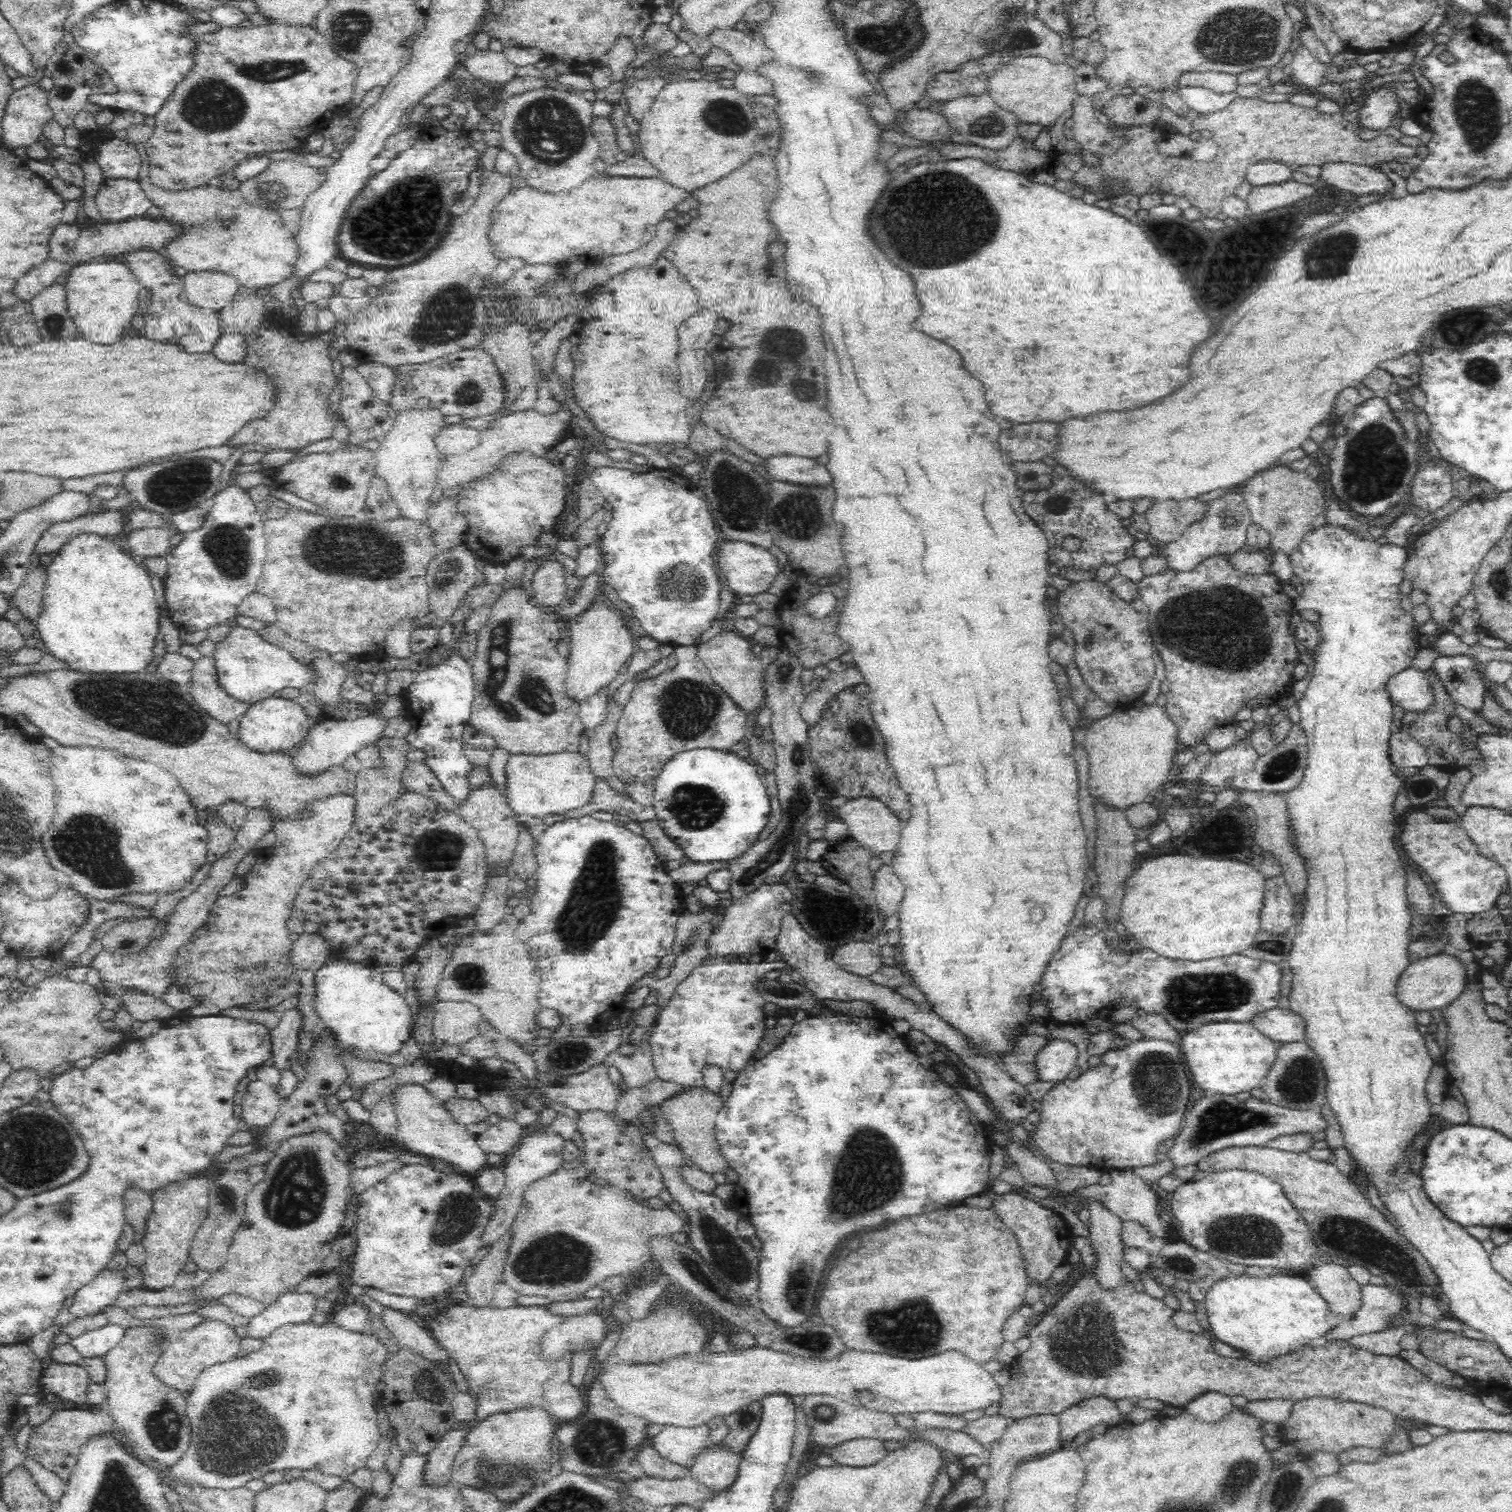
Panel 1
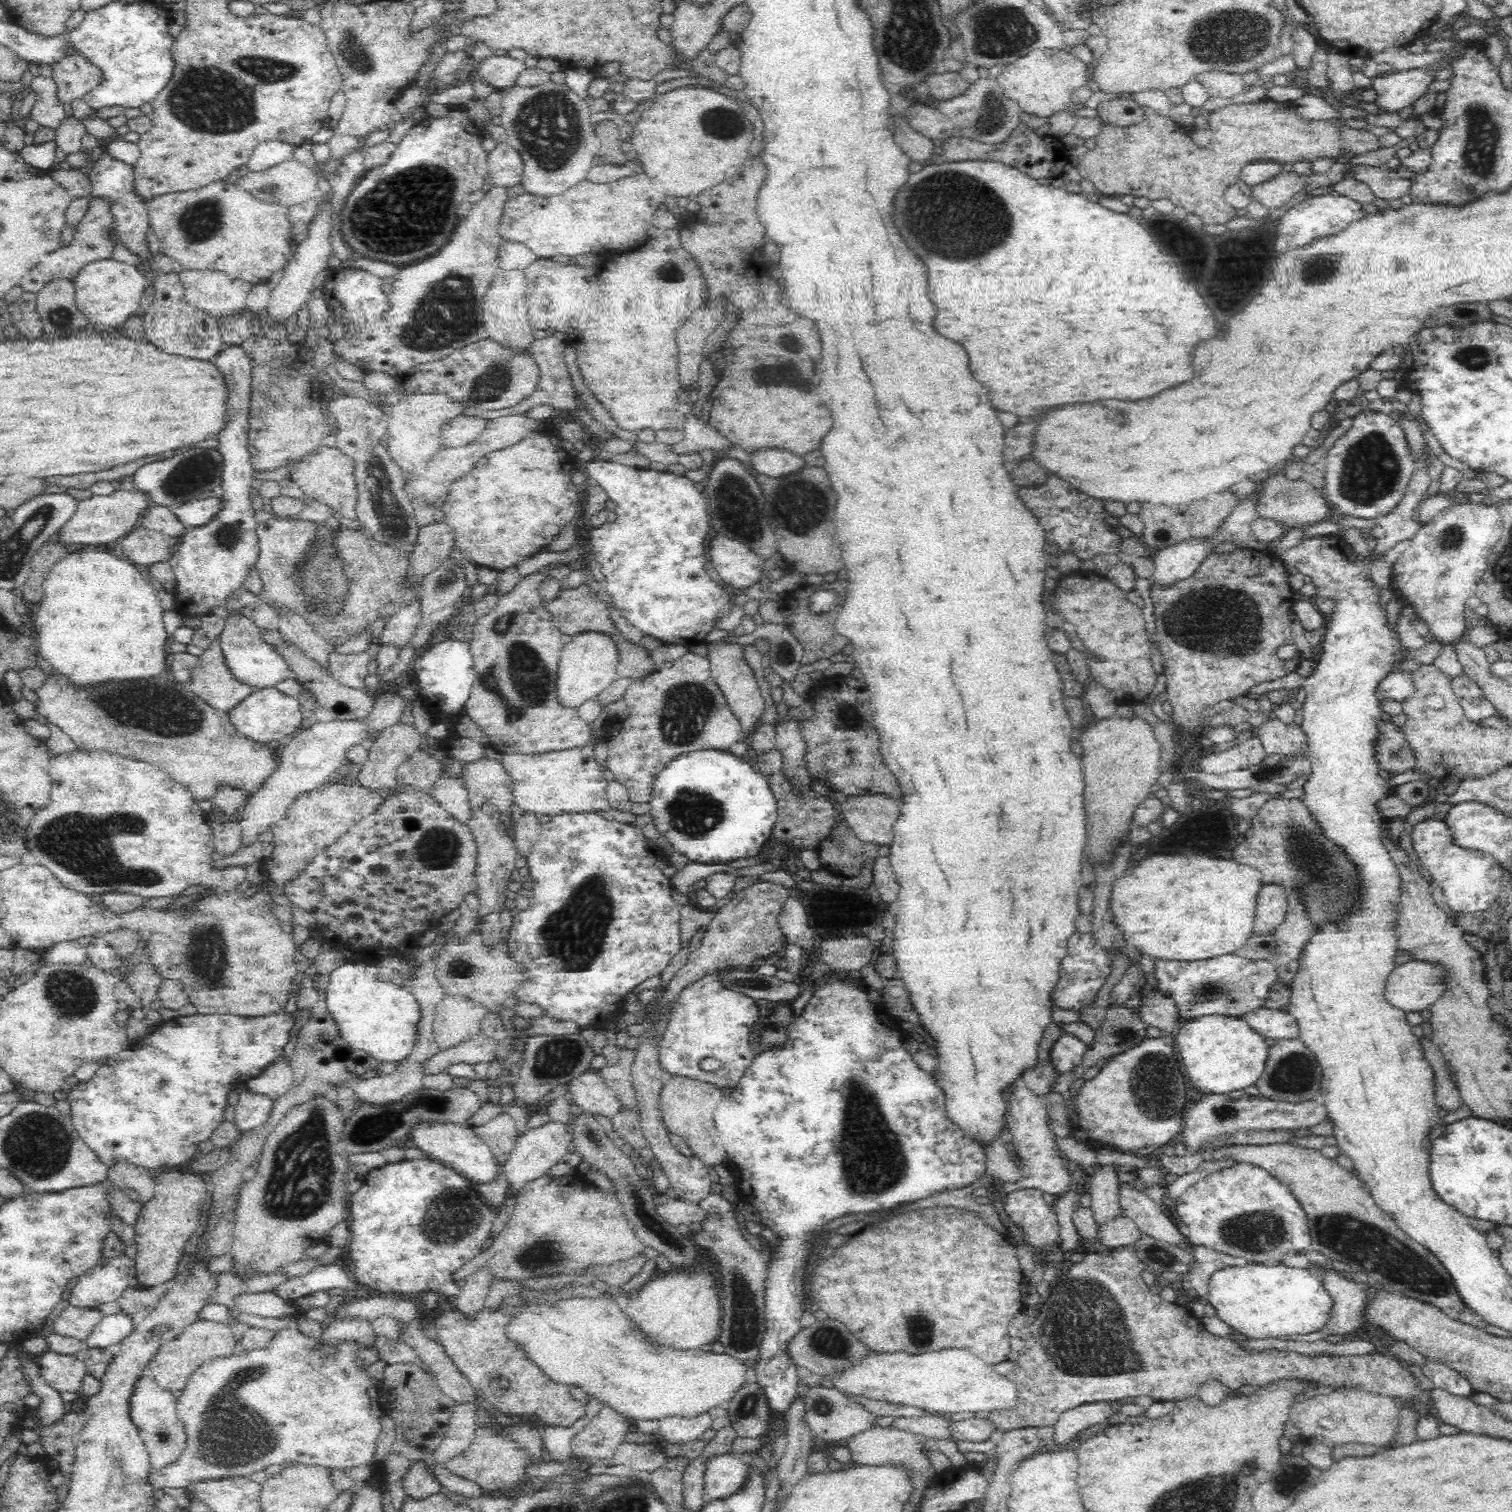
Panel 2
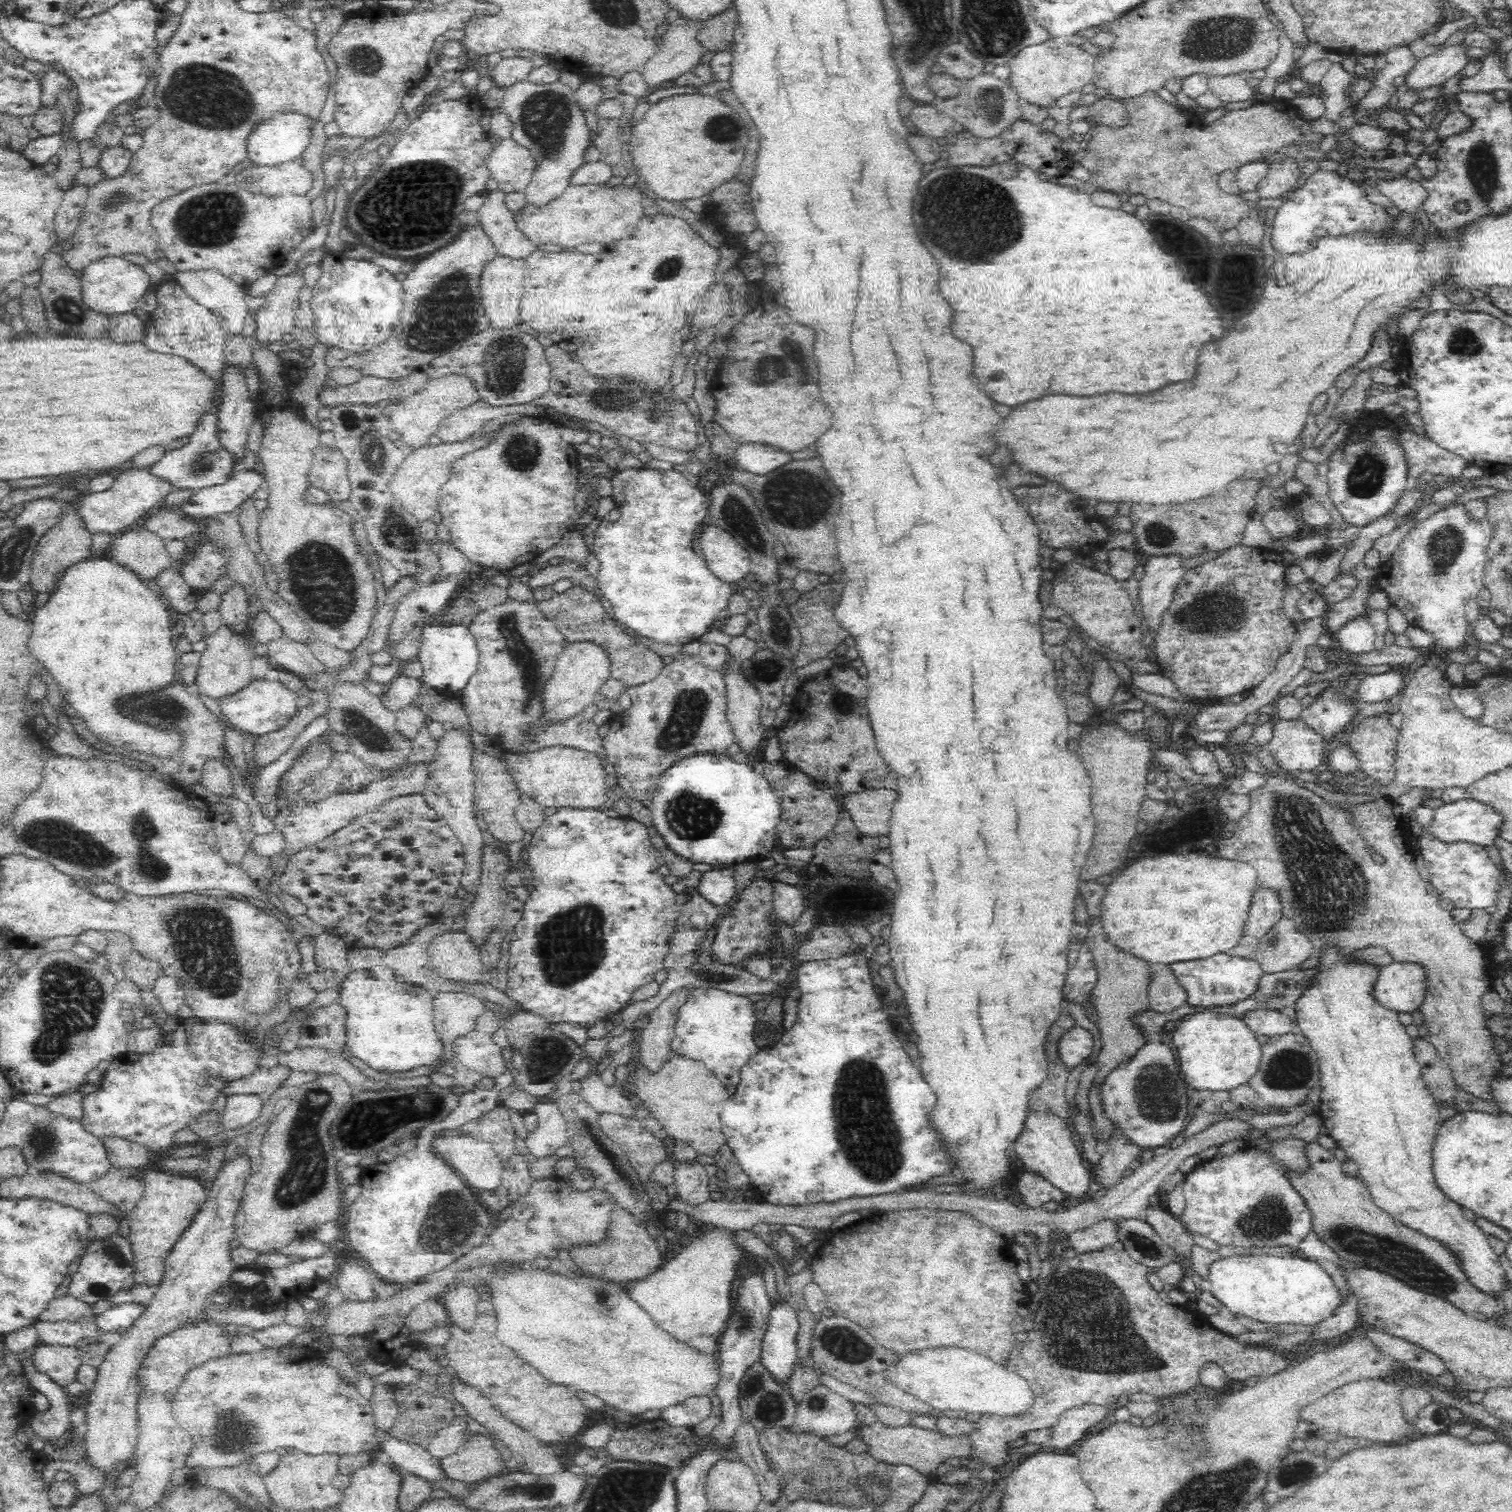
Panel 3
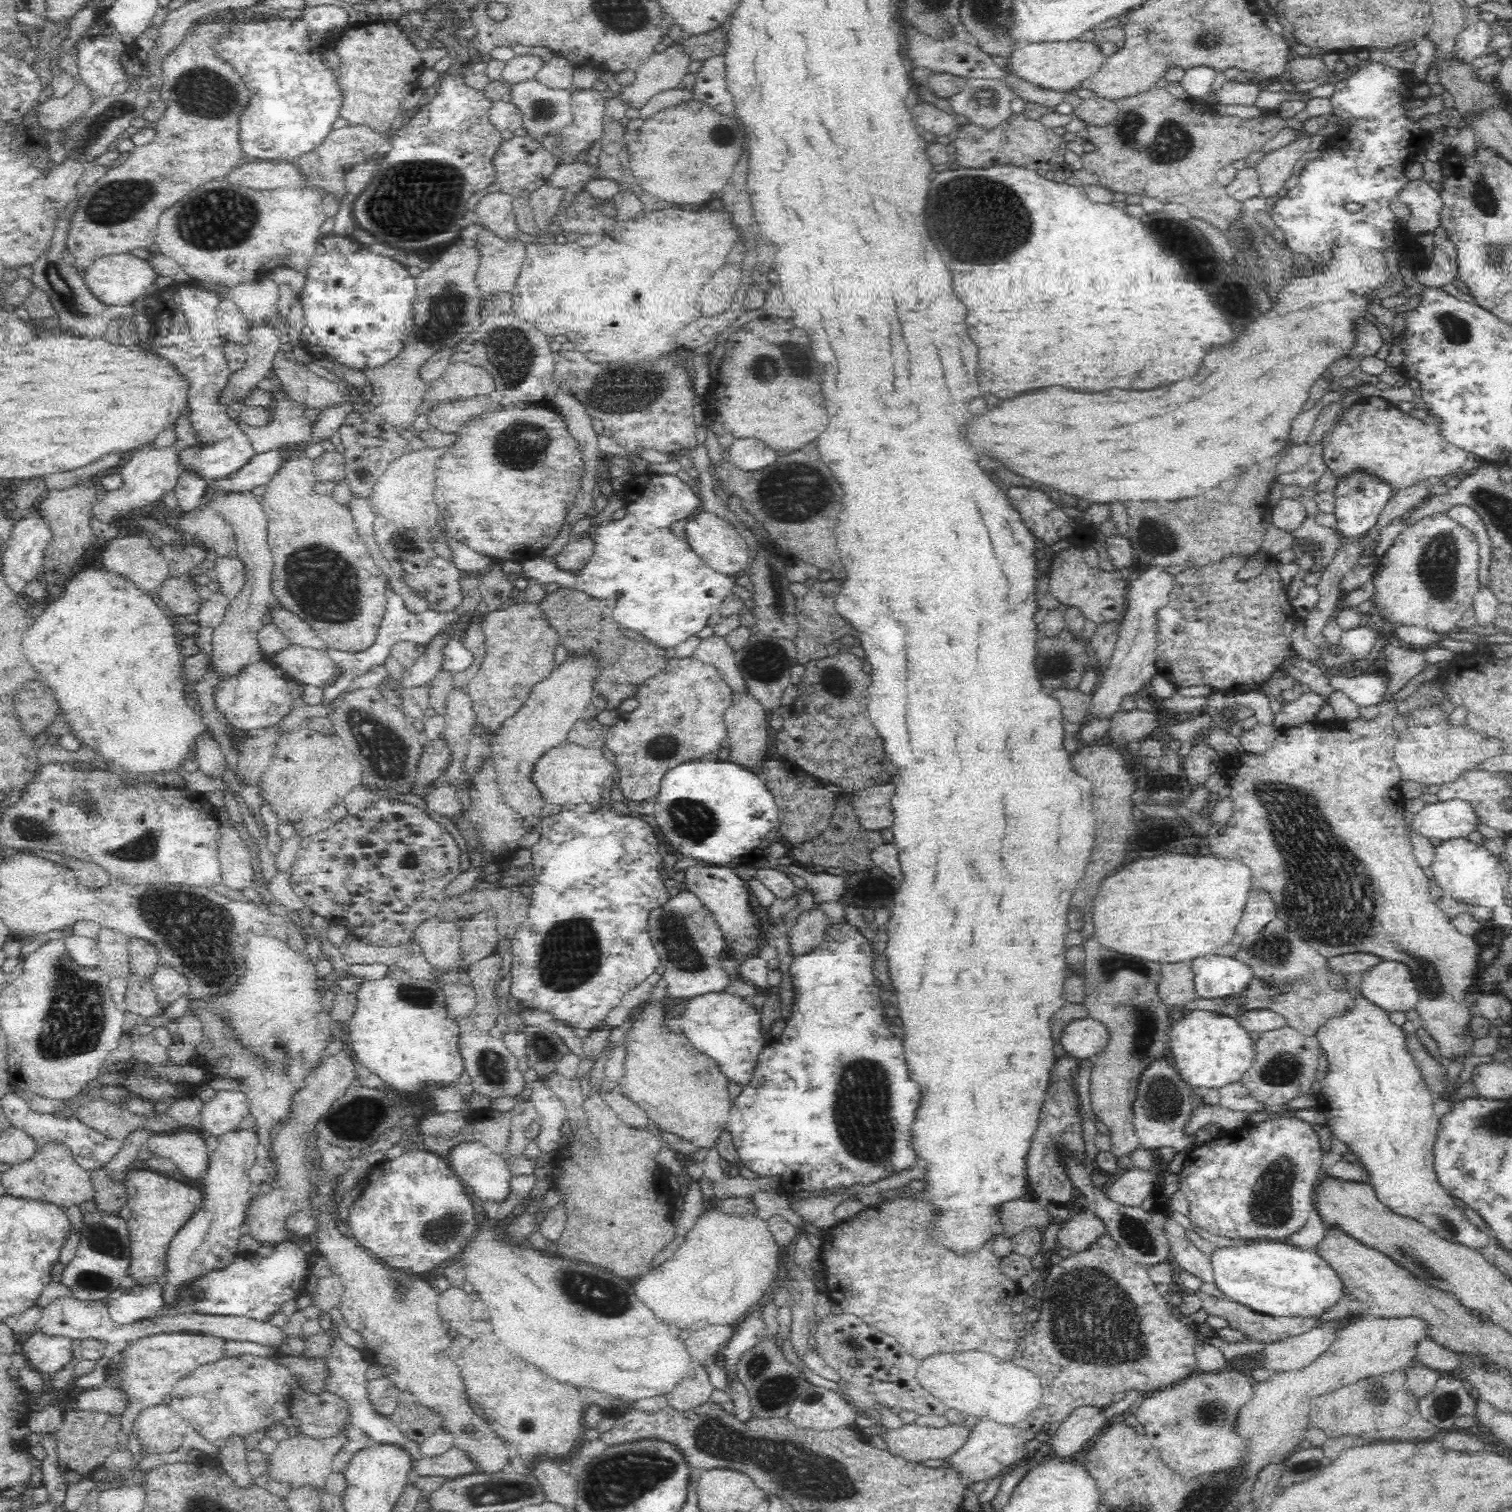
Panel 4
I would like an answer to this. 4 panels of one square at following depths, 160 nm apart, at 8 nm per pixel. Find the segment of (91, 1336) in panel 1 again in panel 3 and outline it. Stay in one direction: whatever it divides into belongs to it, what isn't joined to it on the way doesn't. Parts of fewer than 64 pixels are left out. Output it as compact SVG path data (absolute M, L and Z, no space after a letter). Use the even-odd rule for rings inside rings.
M138 1301L114 1305L97 1316L97 1326L105 1334L125 1332L146 1311L147 1306Z

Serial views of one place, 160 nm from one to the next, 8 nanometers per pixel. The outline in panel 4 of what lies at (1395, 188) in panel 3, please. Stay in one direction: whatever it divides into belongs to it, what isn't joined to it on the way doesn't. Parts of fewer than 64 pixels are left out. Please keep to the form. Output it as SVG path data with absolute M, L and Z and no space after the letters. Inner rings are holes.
M1423 179L1408 182L1397 197L1410 209L1407 220L1408 232L1412 236L1432 234L1440 226L1440 214L1444 201L1436 189Z

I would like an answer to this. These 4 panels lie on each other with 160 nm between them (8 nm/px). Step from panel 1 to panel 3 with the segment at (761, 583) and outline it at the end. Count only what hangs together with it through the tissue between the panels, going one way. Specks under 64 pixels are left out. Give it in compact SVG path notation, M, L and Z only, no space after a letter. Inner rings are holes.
M714 523L702 526L698 544L708 568L720 580L737 582L751 572L749 552L739 545L734 536Z

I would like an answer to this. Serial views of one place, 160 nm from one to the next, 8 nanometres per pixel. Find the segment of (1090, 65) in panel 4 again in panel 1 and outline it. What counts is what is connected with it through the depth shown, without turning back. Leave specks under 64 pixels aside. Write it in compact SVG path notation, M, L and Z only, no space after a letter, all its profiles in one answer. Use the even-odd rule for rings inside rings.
M1044 55L1014 56L984 79L990 96L1004 109L1013 112L1019 123L1040 123L1045 129L1063 112L1070 110L1079 94L1075 91L1076 71L1066 62L1052 63Z

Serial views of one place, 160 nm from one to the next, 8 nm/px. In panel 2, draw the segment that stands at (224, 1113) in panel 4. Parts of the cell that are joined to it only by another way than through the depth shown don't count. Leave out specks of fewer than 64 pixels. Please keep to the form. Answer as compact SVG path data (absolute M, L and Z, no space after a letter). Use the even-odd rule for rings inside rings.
M243 1091L234 1105L234 1124L240 1133L252 1130L270 1118L273 1100L263 1094Z

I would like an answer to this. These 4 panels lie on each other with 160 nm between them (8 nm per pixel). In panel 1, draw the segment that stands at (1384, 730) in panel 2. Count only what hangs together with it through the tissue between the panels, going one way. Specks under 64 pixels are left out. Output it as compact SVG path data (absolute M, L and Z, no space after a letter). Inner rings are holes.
M1405 728L1390 735L1389 759L1396 770L1399 768L1424 768L1428 765L1426 755L1426 749L1420 746Z

